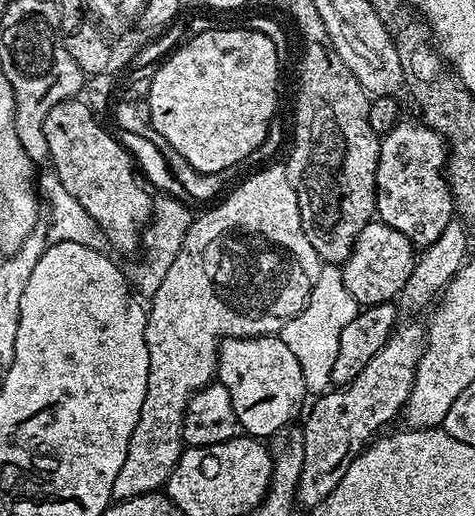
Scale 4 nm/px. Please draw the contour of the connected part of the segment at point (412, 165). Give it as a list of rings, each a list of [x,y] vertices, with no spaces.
[[[406,118],[382,133],[379,141],[379,165],[375,175],[378,219],[423,250],[441,236],[457,212],[445,175],[447,155],[448,146],[440,133],[427,124],[414,124]]]

